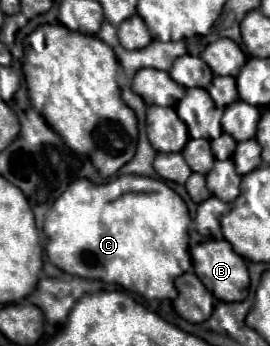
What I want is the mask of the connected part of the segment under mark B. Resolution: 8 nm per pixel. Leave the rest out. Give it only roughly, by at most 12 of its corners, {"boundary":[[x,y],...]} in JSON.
{"boundary":[[226,240],[190,250],[196,275],[222,302],[248,296],[246,260]]}

